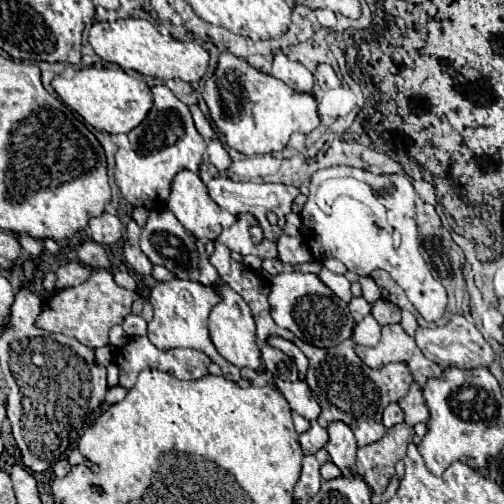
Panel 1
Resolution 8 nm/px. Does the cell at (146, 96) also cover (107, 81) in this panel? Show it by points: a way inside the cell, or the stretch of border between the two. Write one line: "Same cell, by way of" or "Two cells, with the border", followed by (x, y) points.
Same cell, by way of (134, 97)

